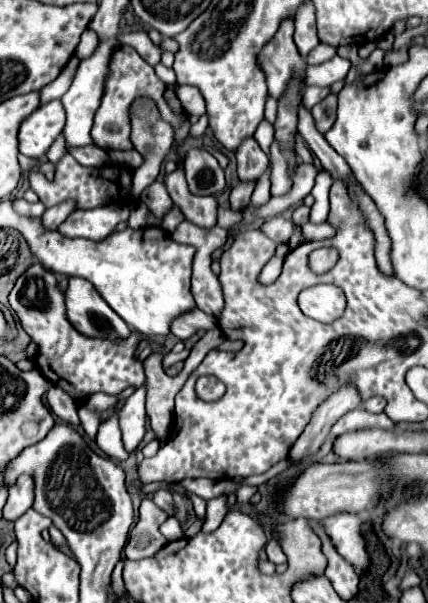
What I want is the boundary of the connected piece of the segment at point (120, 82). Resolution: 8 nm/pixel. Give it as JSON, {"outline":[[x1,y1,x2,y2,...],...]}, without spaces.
{"outline":[[121,46,111,58,111,74,105,82,105,94,101,98,101,106,95,114,95,124,93,124,93,130,91,130,93,144,99,146,99,148,117,148,117,150,127,150,129,148,129,150,133,150,133,146,129,146,129,140,131,140,129,138,129,122,131,122,129,108,137,98,153,98,153,102,157,102,161,118,169,118,169,122,175,128,175,146,181,144,187,138,189,122,185,120,183,124,179,124,175,114,171,114,171,110,169,110,169,106,163,98,163,92,165,92,165,84,157,78,153,66,149,66,137,54,137,50,133,50,131,46]]}

